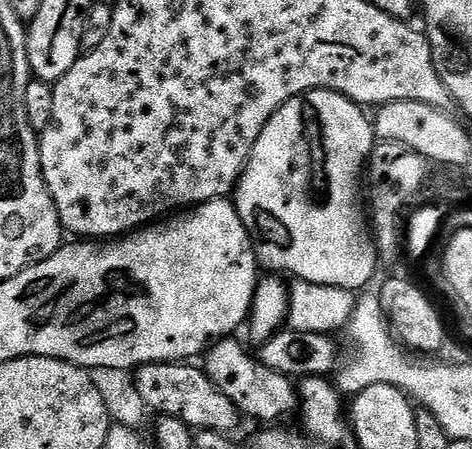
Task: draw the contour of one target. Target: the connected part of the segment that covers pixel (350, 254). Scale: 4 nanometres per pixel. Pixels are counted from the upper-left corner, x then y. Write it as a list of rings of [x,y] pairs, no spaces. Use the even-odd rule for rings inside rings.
[[[318,88],[312,92],[307,92],[303,96],[293,98],[269,118],[265,130],[261,130],[261,138],[251,151],[251,157],[247,159],[247,166],[243,169],[243,177],[239,179],[239,186],[233,193],[233,203],[239,211],[239,217],[245,222],[247,231],[254,237],[255,255],[262,267],[276,268],[279,272],[288,272],[295,276],[296,281],[304,280],[310,284],[320,284],[321,286],[337,286],[350,292],[363,290],[367,283],[375,276],[375,271],[381,265],[379,249],[375,246],[373,229],[369,223],[368,213],[365,211],[365,200],[359,197],[359,179],[364,179],[365,169],[368,167],[371,152],[375,149],[377,137],[375,129],[369,116],[366,116],[364,109],[360,105],[354,104],[348,96],[342,96],[339,92],[331,92],[327,88]]]

